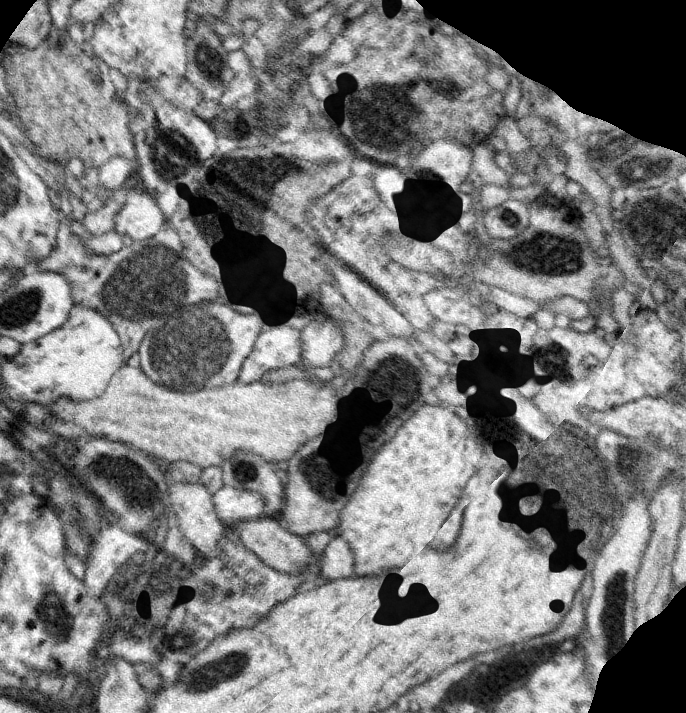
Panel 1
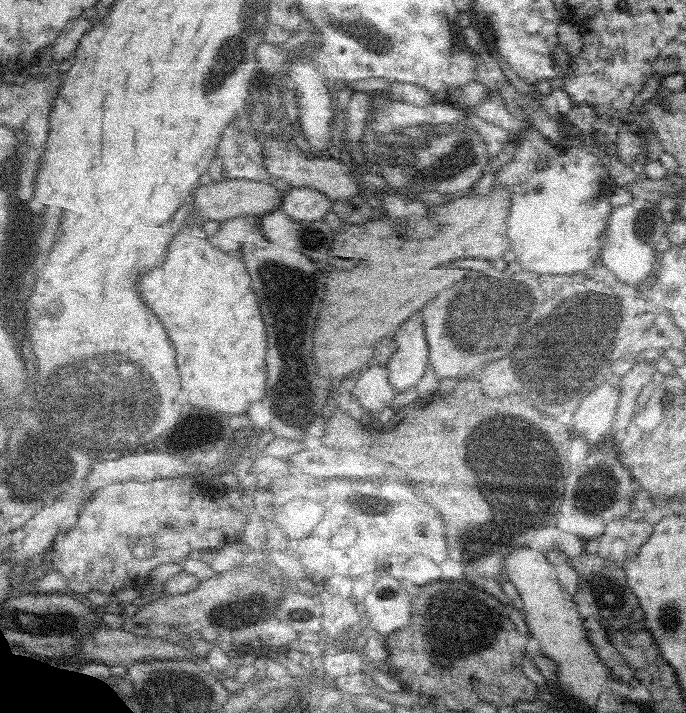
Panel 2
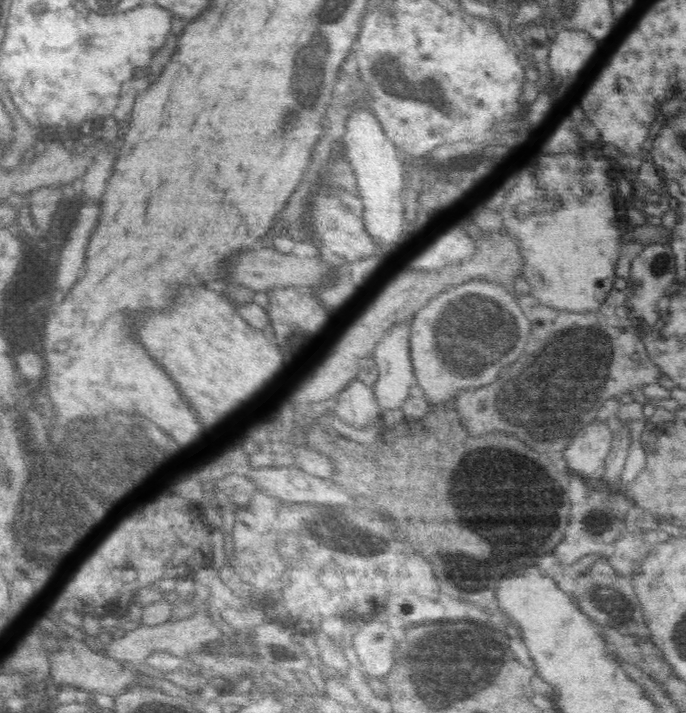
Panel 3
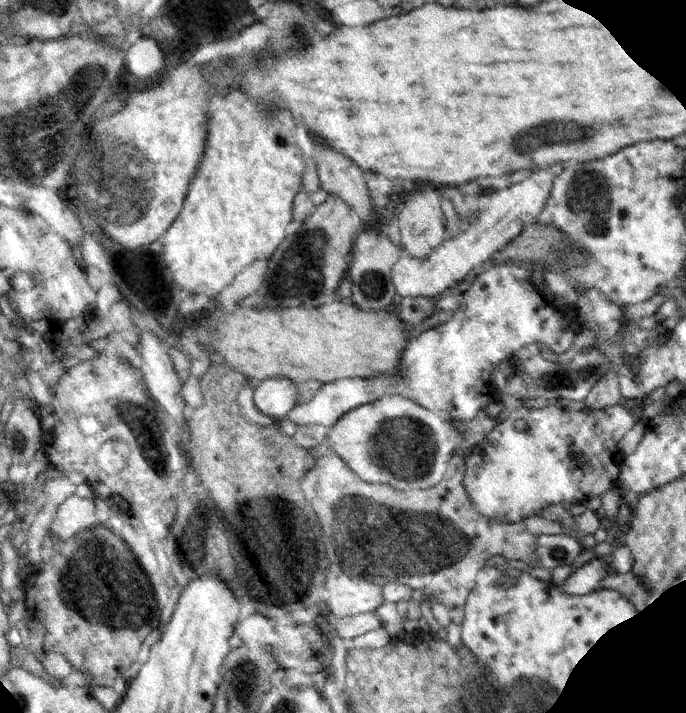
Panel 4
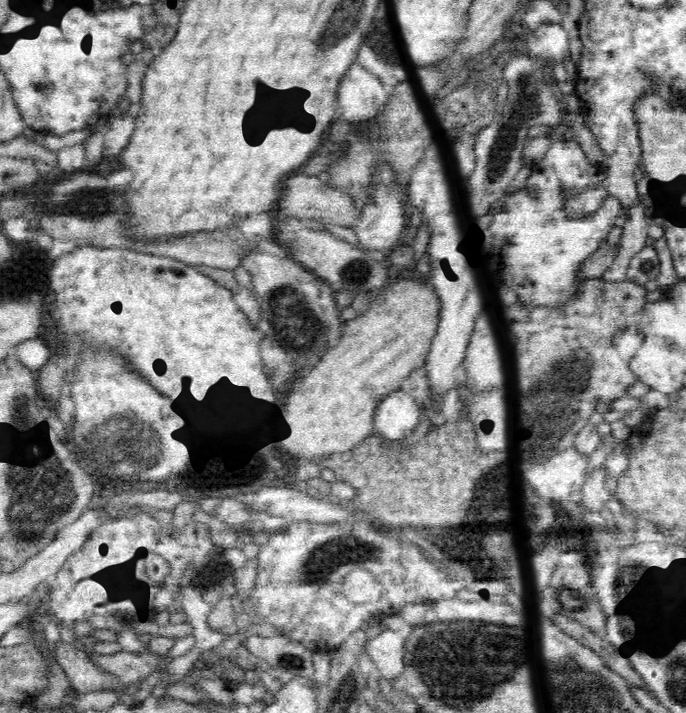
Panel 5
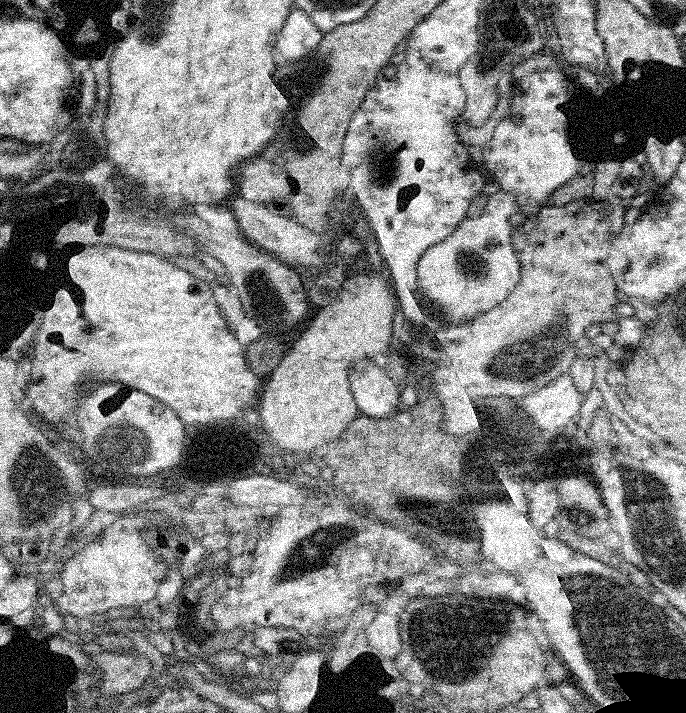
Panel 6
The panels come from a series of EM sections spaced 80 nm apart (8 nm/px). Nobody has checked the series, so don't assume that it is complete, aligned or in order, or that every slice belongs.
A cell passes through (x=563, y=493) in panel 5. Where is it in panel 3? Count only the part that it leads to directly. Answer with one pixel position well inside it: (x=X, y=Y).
(x=588, y=455)

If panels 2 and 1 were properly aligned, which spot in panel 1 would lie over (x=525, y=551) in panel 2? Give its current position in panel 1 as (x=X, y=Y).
(x=268, y=144)

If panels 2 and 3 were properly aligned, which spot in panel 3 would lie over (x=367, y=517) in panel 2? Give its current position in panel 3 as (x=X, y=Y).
(x=355, y=554)

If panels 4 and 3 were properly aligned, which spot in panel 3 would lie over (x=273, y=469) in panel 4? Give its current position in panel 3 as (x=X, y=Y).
(x=428, y=450)

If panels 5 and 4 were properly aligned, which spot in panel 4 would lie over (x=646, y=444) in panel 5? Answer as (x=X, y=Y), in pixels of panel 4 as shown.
(x=411, y=644)

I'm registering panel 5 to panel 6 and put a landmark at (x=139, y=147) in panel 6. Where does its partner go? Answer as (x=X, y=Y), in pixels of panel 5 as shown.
(x=171, y=151)

